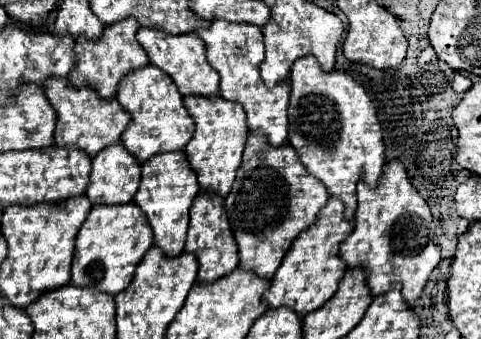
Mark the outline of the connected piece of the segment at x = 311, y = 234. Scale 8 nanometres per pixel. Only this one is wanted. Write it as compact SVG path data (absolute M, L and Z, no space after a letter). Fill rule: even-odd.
M329 199L325 209L321 209L317 223L309 231L301 233L297 241L293 241L293 247L287 251L281 267L277 269L277 275L273 275L271 285L263 295L267 307L289 307L299 317L305 317L305 313L311 313L327 303L335 295L337 285L347 271L345 263L339 259L339 245L351 231L353 223L345 221L343 203L339 199Z

